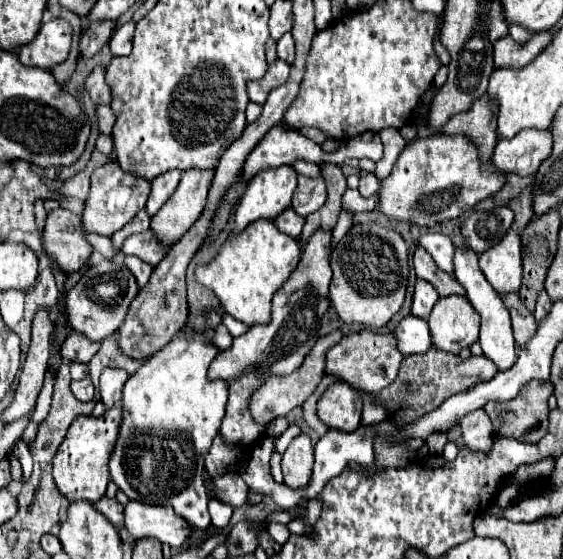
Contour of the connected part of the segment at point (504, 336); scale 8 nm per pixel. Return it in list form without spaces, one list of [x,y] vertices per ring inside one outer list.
[[[463,245],[463,247],[455,247],[455,255],[453,255],[453,265],[455,265],[455,277],[459,279],[459,283],[467,289],[467,299],[471,301],[471,305],[475,307],[475,311],[481,315],[481,335],[479,335],[479,343],[483,347],[483,355],[487,359],[491,359],[499,371],[507,371],[511,369],[511,365],[515,363],[515,343],[513,343],[513,331],[511,331],[511,321],[509,321],[509,313],[507,307],[503,305],[499,293],[495,289],[491,289],[491,285],[487,283],[487,279],[483,277],[479,265],[477,265],[479,255]]]

